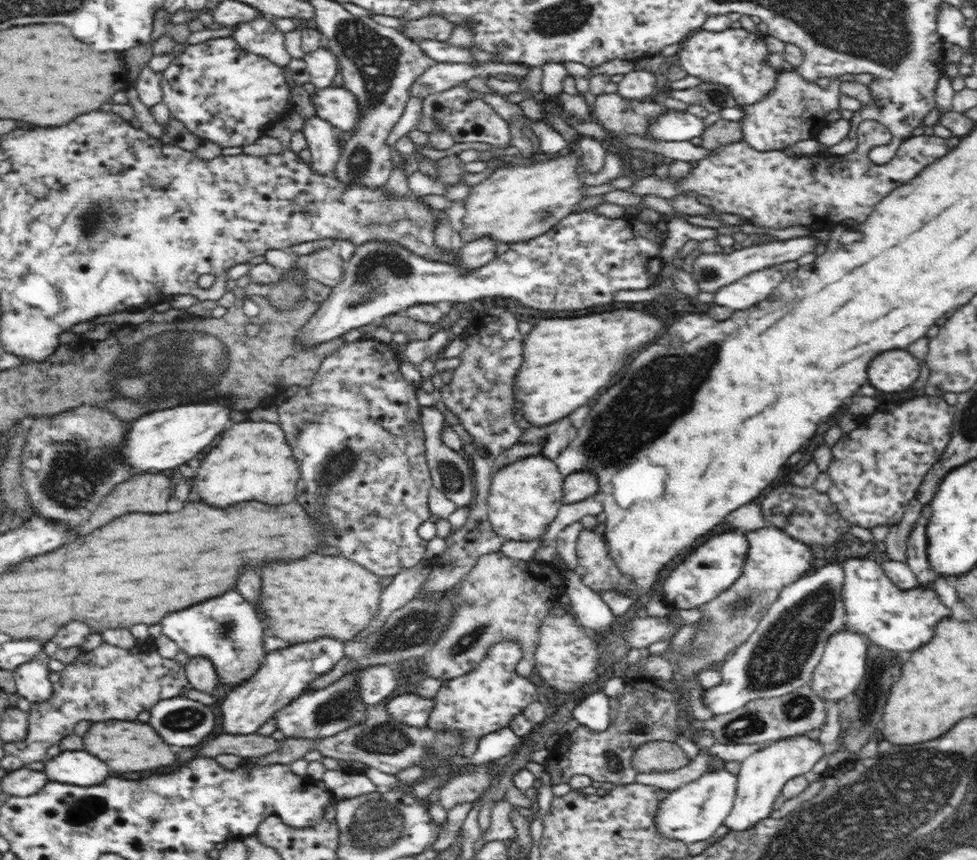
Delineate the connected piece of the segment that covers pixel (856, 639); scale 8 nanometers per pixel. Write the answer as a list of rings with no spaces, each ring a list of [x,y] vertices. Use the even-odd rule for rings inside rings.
[[[844,630],[828,638],[827,646],[820,662],[816,665],[810,682],[813,691],[828,705],[852,696],[858,688],[867,666],[867,641],[860,635]]]

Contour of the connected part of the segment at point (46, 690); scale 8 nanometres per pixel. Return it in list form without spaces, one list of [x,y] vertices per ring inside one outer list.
[[[46,653],[36,656],[31,662],[24,662],[13,670],[16,681],[16,692],[26,698],[31,704],[42,704],[52,698],[54,689],[48,679],[48,662],[50,657]]]

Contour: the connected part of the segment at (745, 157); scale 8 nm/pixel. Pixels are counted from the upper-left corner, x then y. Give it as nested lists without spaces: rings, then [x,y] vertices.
[[[864,120],[856,129],[857,145],[852,152],[844,156],[828,156],[828,152],[824,152],[824,156],[802,156],[802,158],[784,156],[784,152],[780,152],[780,150],[760,152],[744,140],[734,141],[712,149],[706,157],[692,164],[691,171],[677,181],[670,176],[660,179],[656,175],[651,175],[636,180],[627,191],[641,196],[655,196],[667,200],[684,192],[707,196],[714,209],[743,216],[746,222],[760,226],[760,228],[778,228],[780,230],[780,228],[790,228],[790,226],[799,224],[807,226],[811,231],[817,231],[842,225],[846,218],[855,220],[856,223],[862,223],[874,212],[875,207],[884,198],[887,198],[888,194],[892,193],[892,190],[908,185],[912,178],[918,177],[919,173],[922,173],[927,166],[946,156],[952,149],[948,146],[946,138],[940,138],[933,134],[922,134],[904,140],[898,147],[894,158],[889,162],[882,165],[874,163],[868,157],[869,151],[872,147],[888,144],[892,135],[888,128],[878,121]]]

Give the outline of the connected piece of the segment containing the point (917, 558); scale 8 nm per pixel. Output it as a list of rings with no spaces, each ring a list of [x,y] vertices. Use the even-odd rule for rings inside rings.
[[[921,517],[907,540],[907,563],[916,575],[917,581],[922,583],[930,582],[935,578],[935,573],[928,564],[927,525],[928,518]]]

